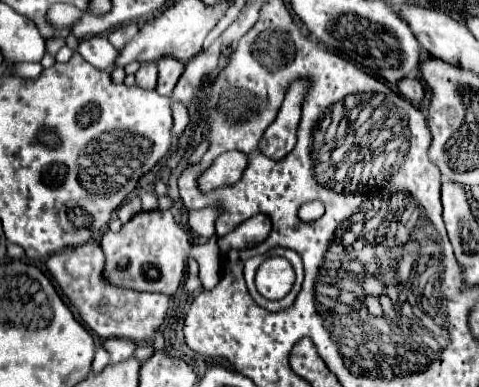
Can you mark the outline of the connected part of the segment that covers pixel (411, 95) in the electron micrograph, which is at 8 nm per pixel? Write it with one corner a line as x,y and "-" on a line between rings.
403,77
395,85
397,85
397,91
399,91
401,97
405,97
405,99
409,99
413,103
419,103
423,99
423,83
419,79

